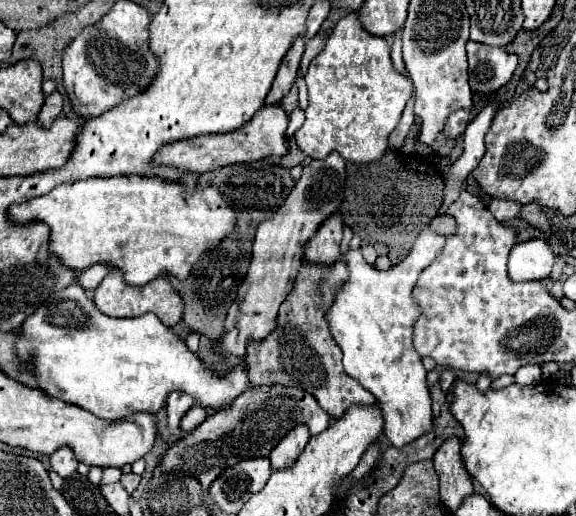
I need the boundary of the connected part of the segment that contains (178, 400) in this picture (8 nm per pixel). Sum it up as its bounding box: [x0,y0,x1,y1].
[166,391,194,437]

